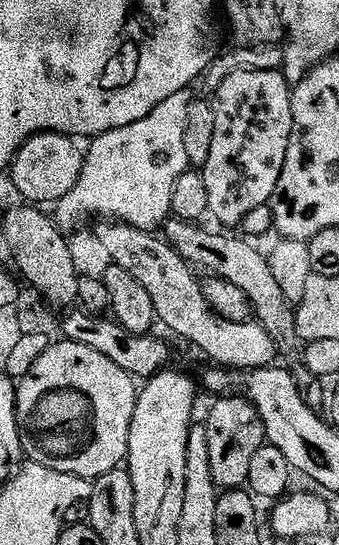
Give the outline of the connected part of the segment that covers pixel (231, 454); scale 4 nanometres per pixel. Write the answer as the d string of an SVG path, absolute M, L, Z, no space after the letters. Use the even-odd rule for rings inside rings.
M217 397L212 411L208 414L208 422L206 421L210 472L214 476L217 487L224 490L238 490L247 483L250 476L250 460L254 460L254 452L258 452L258 448L266 445L264 425L256 407L248 401L247 397L232 397Z

